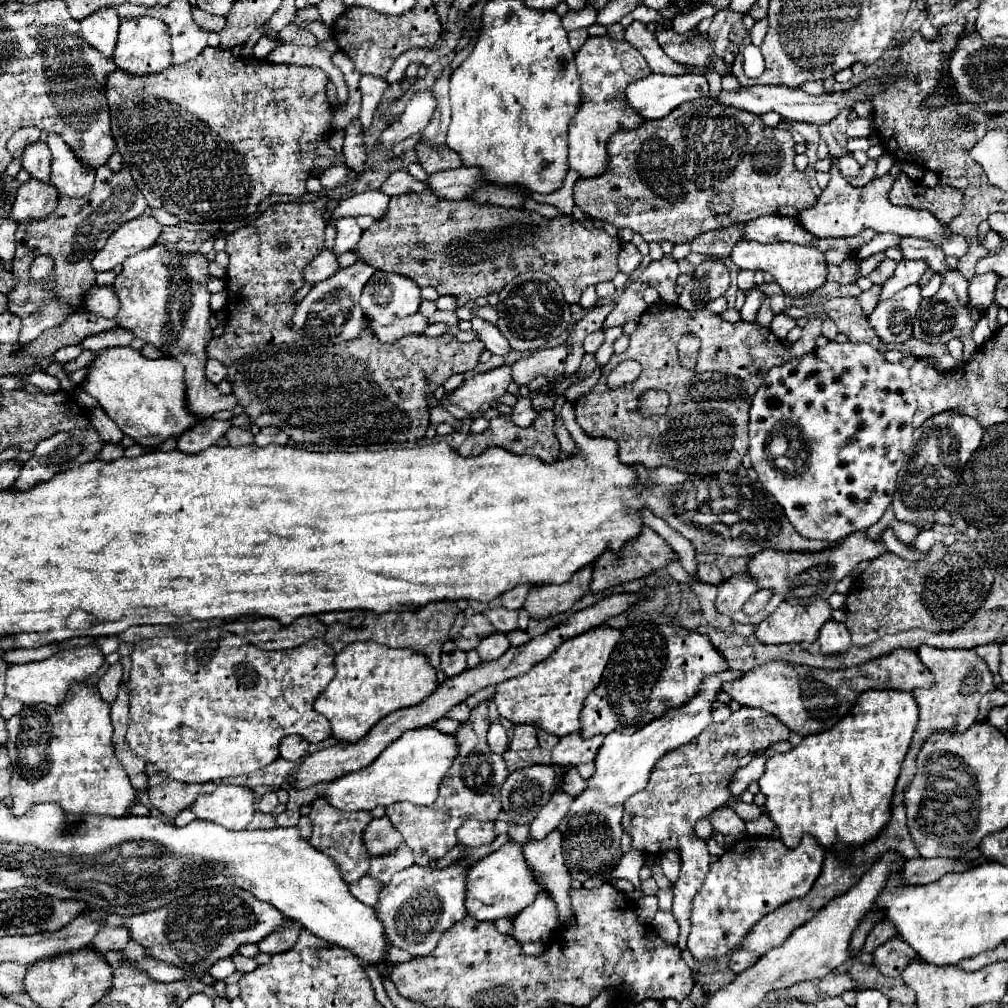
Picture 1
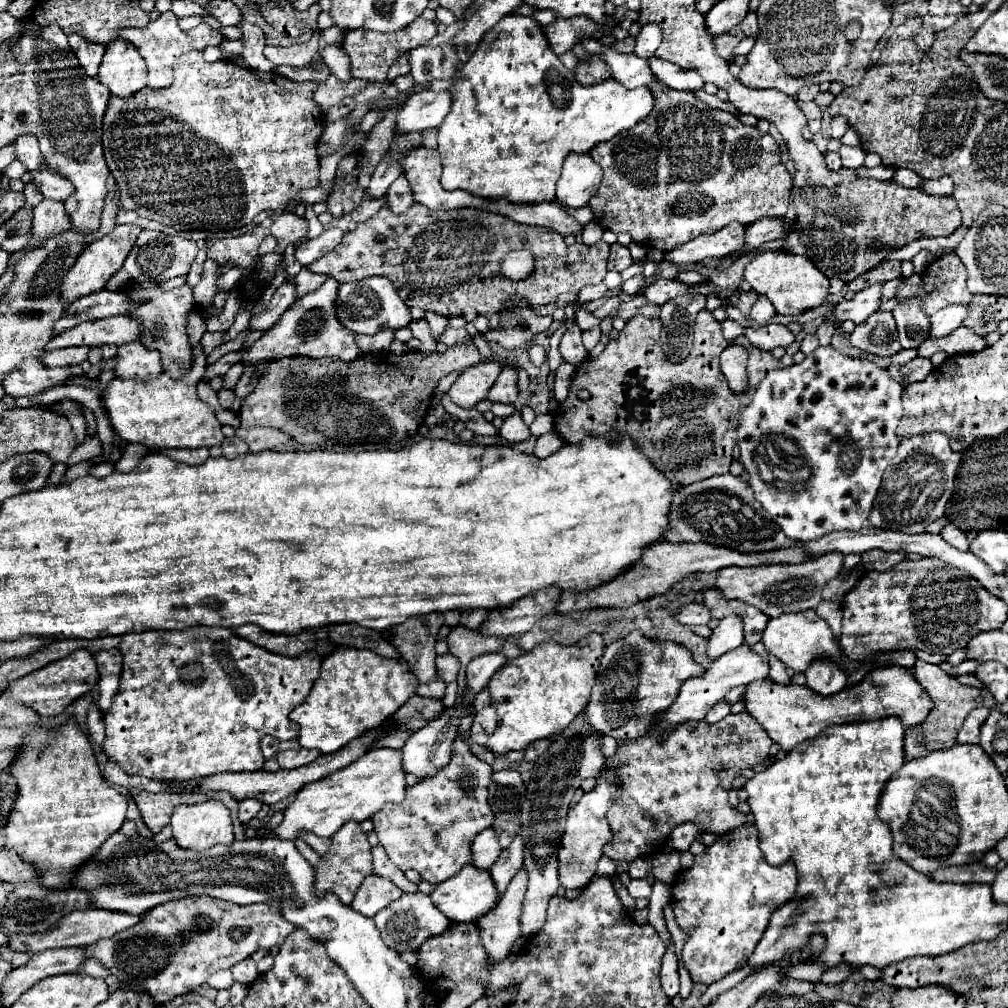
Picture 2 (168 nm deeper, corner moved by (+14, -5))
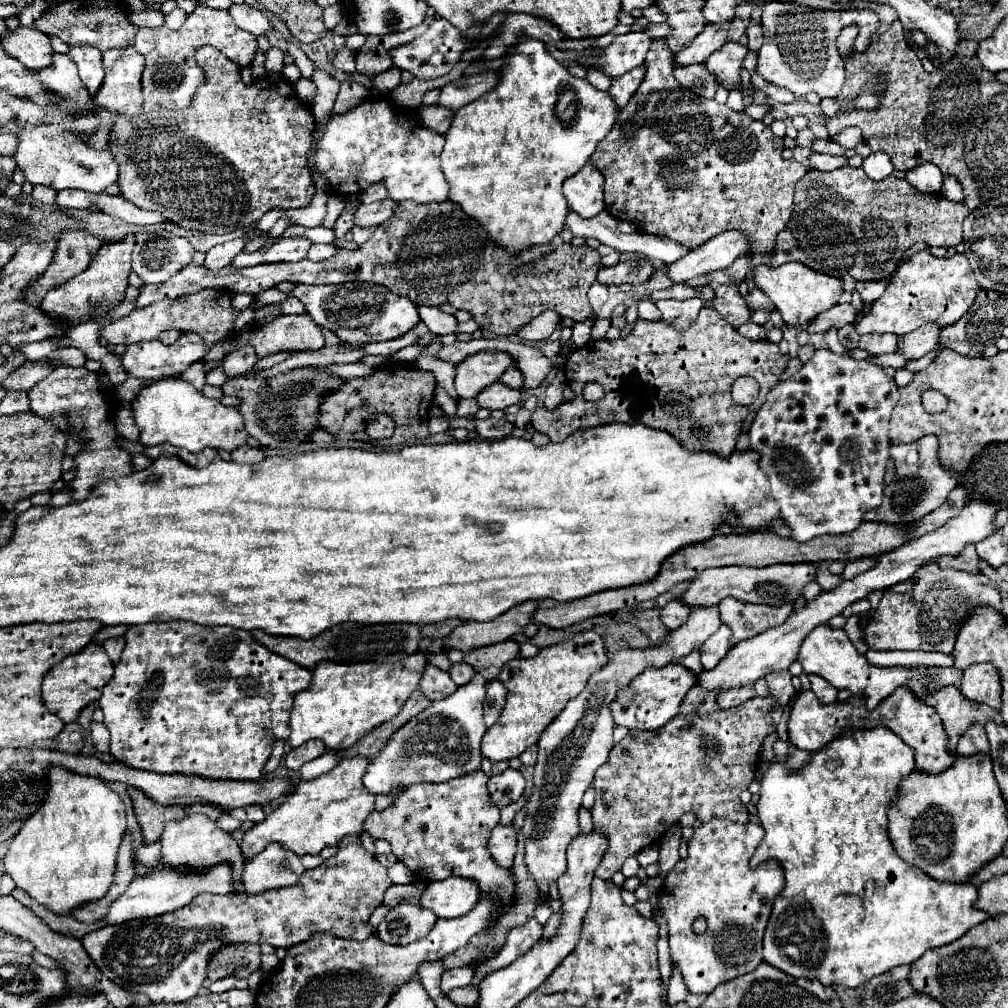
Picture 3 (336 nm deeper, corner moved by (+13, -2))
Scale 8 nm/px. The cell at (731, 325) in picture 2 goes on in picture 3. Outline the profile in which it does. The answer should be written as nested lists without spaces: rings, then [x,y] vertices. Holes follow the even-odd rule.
[[[747,321],[743,323],[739,329],[737,329],[743,337],[749,337],[749,339],[765,339],[765,329],[753,321]]]

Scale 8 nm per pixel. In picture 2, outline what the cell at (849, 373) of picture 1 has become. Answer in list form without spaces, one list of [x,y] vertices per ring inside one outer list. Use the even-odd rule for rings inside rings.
[[[826,346],[826,348],[816,348],[810,356],[806,356],[800,364],[792,364],[790,368],[780,368],[780,370],[772,370],[756,388],[752,402],[742,410],[740,416],[740,426],[738,426],[738,446],[742,452],[740,462],[744,464],[746,472],[750,474],[750,486],[754,490],[756,500],[764,506],[764,510],[772,516],[772,520],[784,530],[784,534],[792,540],[820,540],[824,534],[834,532],[834,530],[858,530],[864,528],[868,524],[868,516],[870,516],[870,508],[874,504],[874,498],[878,494],[880,482],[882,482],[882,474],[888,468],[890,460],[896,456],[900,440],[896,436],[896,426],[902,418],[902,384],[898,384],[884,368],[876,366],[874,362],[866,360],[866,358],[846,358],[842,356],[836,348]],[[778,444],[784,448],[784,456],[778,458],[776,454],[772,454],[772,446]]]

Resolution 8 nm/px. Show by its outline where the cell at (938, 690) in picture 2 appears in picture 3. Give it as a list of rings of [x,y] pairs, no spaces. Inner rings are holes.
[[[947,687],[947,689],[931,693],[925,699],[925,705],[931,705],[939,713],[939,717],[945,725],[945,731],[949,733],[949,751],[951,753],[955,753],[957,741],[969,729],[969,725],[973,725],[973,723],[985,725],[989,721],[995,721],[997,725],[1003,723],[999,711],[989,709],[983,703],[969,701],[955,687]]]

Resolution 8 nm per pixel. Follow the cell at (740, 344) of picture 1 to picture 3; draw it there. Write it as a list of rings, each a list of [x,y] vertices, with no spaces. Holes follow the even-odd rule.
[[[701,309],[699,317],[685,331],[671,329],[671,325],[667,325],[665,321],[637,319],[635,329],[631,331],[629,337],[617,339],[617,341],[609,341],[609,339],[589,341],[587,345],[577,347],[575,351],[569,353],[569,357],[565,359],[565,377],[567,377],[567,385],[575,393],[575,399],[561,403],[553,411],[535,409],[531,413],[531,427],[539,433],[545,433],[553,443],[561,443],[577,429],[613,423],[615,419],[617,423],[643,423],[653,429],[669,431],[671,435],[681,439],[683,445],[687,445],[689,449],[709,449],[719,455],[729,455],[735,449],[737,437],[743,427],[743,419],[751,409],[751,405],[737,405],[729,397],[733,381],[743,375],[755,377],[757,383],[761,385],[759,403],[755,405],[761,405],[761,401],[767,397],[771,387],[777,385],[787,363],[789,363],[789,357],[781,355],[775,343],[753,341],[739,335],[739,331],[731,327],[727,321],[723,321],[723,317],[719,317],[715,309]],[[591,381],[601,383],[607,389],[601,401],[589,403],[581,397],[585,383],[591,383]]]

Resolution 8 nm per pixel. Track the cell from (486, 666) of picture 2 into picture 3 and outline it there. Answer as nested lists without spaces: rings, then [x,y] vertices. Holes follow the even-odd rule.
[[[475,673],[471,685],[459,687],[453,695],[433,701],[425,711],[397,729],[387,745],[369,761],[363,785],[373,795],[391,795],[399,787],[415,783],[443,783],[481,769],[481,739],[487,731],[483,721],[485,679]]]

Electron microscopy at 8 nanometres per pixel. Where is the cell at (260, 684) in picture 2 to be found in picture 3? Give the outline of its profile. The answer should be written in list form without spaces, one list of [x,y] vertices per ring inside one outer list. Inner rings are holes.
[[[169,621],[169,623],[145,623],[131,625],[125,633],[125,649],[121,653],[121,661],[115,665],[113,679],[103,687],[103,695],[99,699],[99,707],[105,713],[105,725],[111,733],[111,755],[115,761],[125,763],[133,769],[153,771],[153,773],[183,773],[183,775],[199,775],[205,779],[231,779],[231,781],[259,781],[263,777],[263,767],[271,757],[273,741],[287,739],[291,733],[289,727],[289,711],[293,705],[293,697],[297,691],[303,691],[311,683],[311,671],[287,661],[271,653],[267,647],[257,643],[251,633],[235,627],[203,627],[189,621]]]

